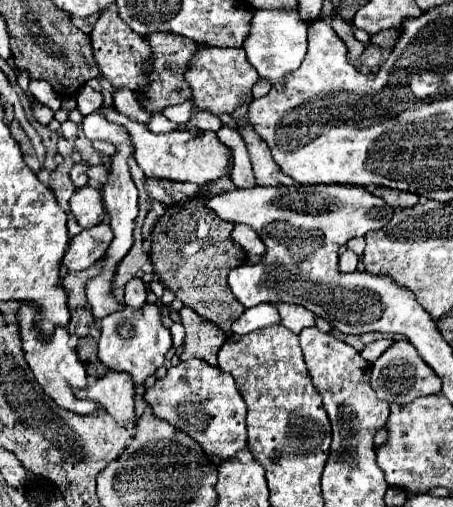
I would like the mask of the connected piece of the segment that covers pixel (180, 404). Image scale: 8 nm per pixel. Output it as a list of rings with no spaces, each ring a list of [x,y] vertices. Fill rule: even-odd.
[[[191,358],[187,362],[171,366],[167,370],[167,376],[159,378],[151,388],[145,390],[143,398],[151,404],[151,410],[157,418],[189,434],[209,456],[227,460],[247,446],[247,408],[243,404],[243,398],[239,396],[235,380],[203,360]]]

